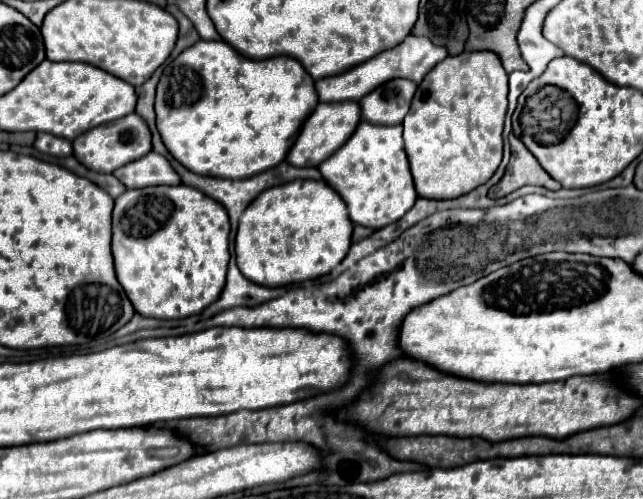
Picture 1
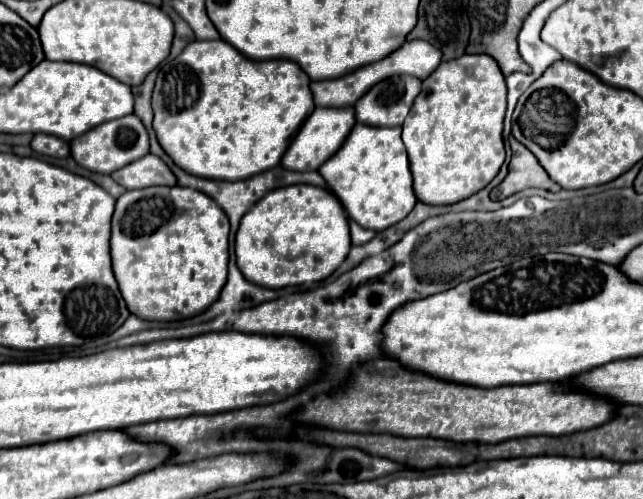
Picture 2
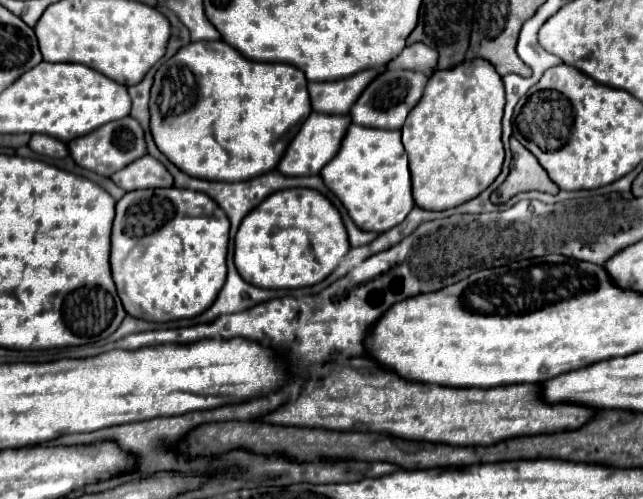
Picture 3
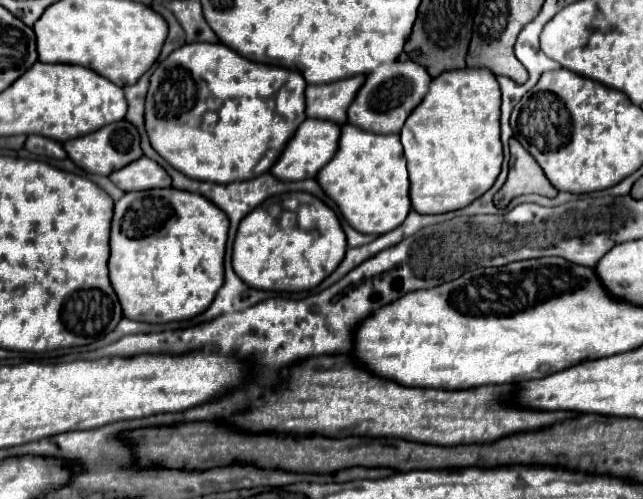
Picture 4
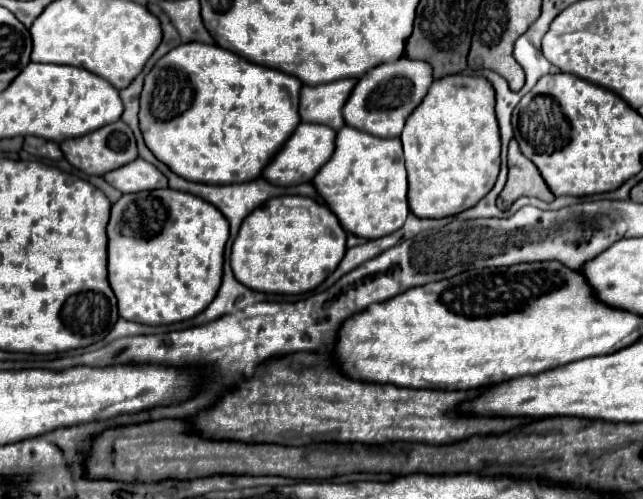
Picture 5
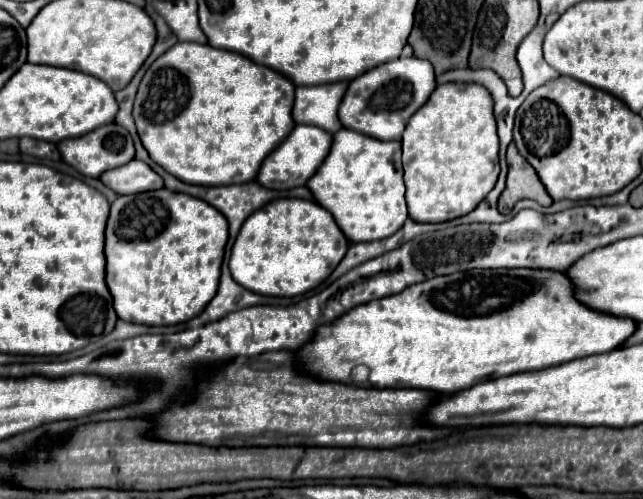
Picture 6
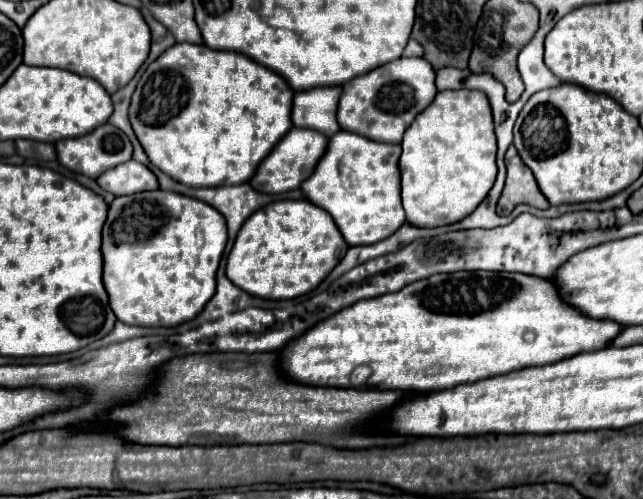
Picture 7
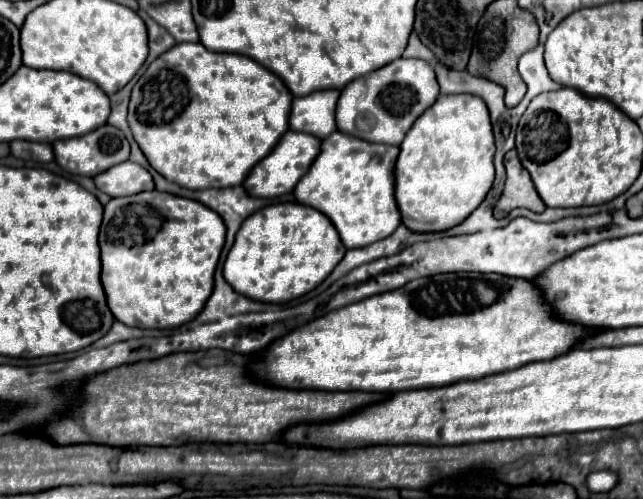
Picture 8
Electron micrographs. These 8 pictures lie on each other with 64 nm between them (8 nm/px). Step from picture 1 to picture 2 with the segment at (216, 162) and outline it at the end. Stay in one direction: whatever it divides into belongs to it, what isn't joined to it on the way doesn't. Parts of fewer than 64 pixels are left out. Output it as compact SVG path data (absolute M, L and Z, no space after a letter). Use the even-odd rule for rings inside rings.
M194 40L174 60L162 64L158 70L152 94L152 110L156 138L164 152L182 170L212 180L246 180L248 176L280 164L300 124L314 110L314 100L310 92L310 78L304 70L300 70L298 64L290 60L256 62L240 54L224 40Z

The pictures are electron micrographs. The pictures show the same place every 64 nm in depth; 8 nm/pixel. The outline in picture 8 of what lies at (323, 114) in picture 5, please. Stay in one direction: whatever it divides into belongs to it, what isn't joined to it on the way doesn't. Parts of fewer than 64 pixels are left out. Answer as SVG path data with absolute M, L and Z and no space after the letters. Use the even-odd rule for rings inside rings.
M320 90L294 98L290 112L290 128L324 138L336 130L334 110L340 90Z

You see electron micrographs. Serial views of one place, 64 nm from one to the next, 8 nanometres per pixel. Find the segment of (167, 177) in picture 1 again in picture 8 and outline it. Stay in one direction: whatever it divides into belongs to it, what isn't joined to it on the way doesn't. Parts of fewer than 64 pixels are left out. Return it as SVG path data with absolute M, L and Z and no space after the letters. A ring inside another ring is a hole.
M126 160L124 164L116 164L108 172L102 172L100 176L94 176L94 184L98 190L106 192L110 198L132 196L136 192L154 190L150 172L130 160Z

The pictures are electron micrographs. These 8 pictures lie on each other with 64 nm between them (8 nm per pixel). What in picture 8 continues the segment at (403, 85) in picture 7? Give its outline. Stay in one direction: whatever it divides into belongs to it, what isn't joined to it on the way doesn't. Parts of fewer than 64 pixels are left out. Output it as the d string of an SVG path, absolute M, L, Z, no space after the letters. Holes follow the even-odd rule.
M398 58L342 88L336 106L336 128L360 140L400 146L414 120L436 102L438 94L440 90L434 68L428 62Z

